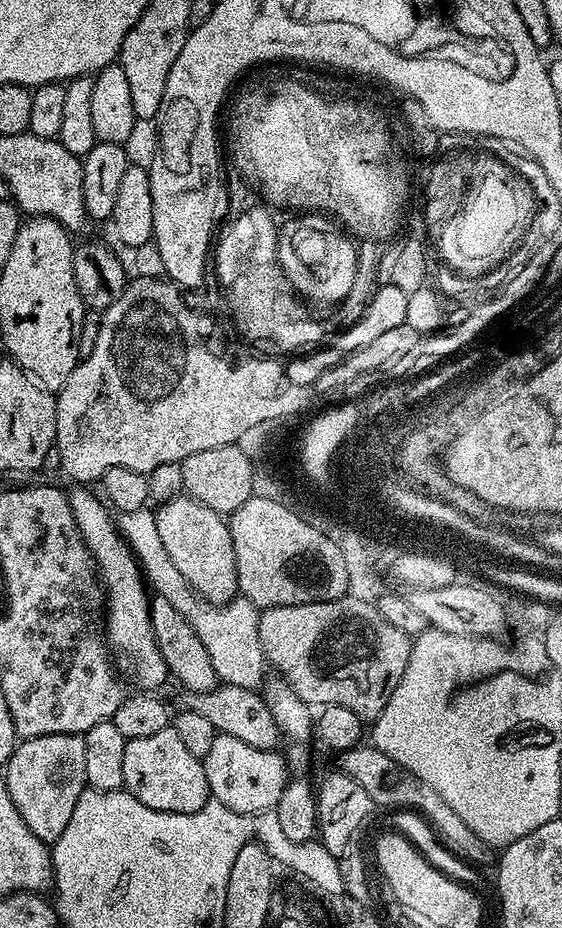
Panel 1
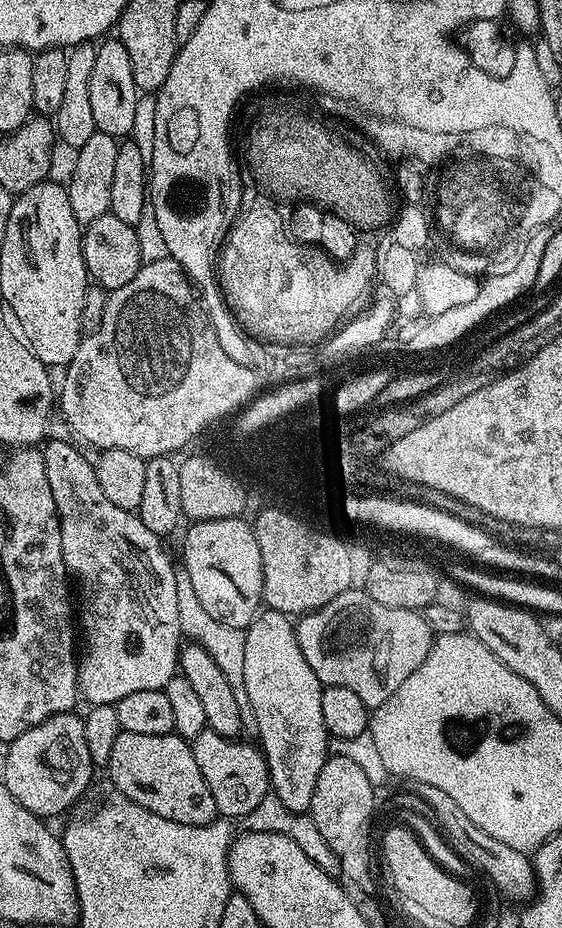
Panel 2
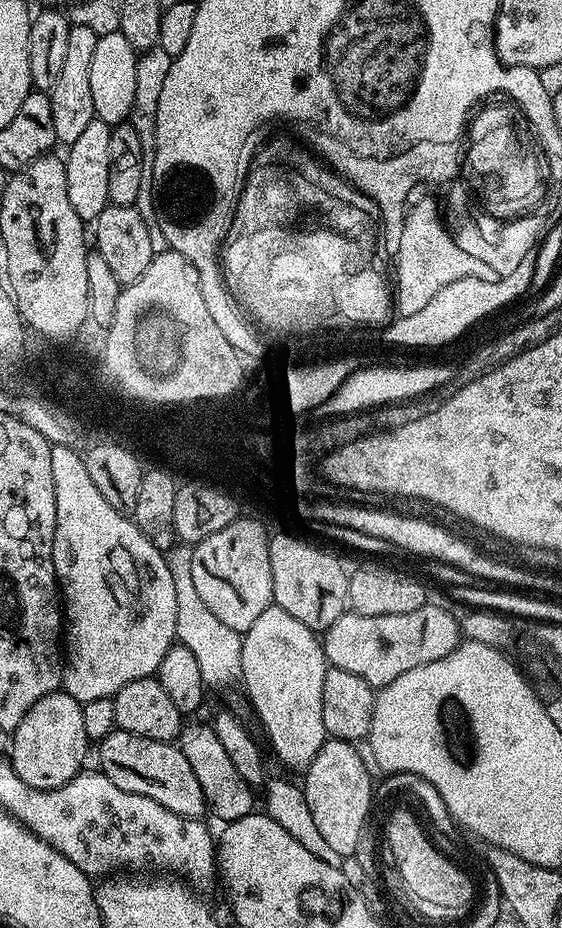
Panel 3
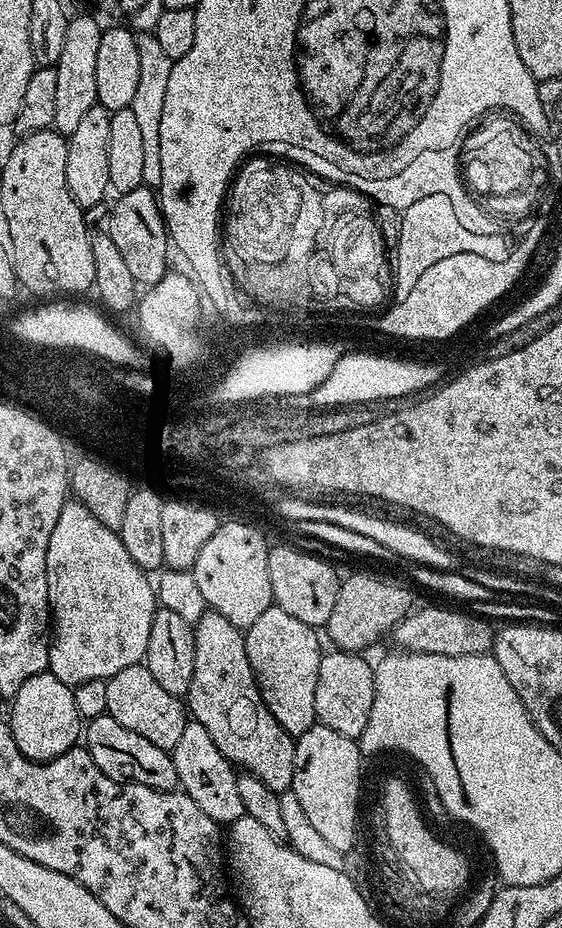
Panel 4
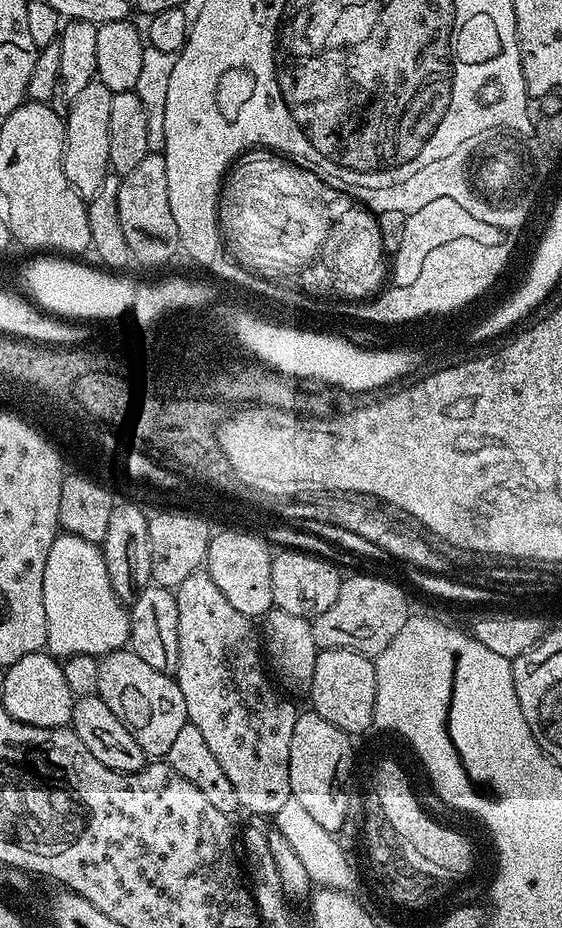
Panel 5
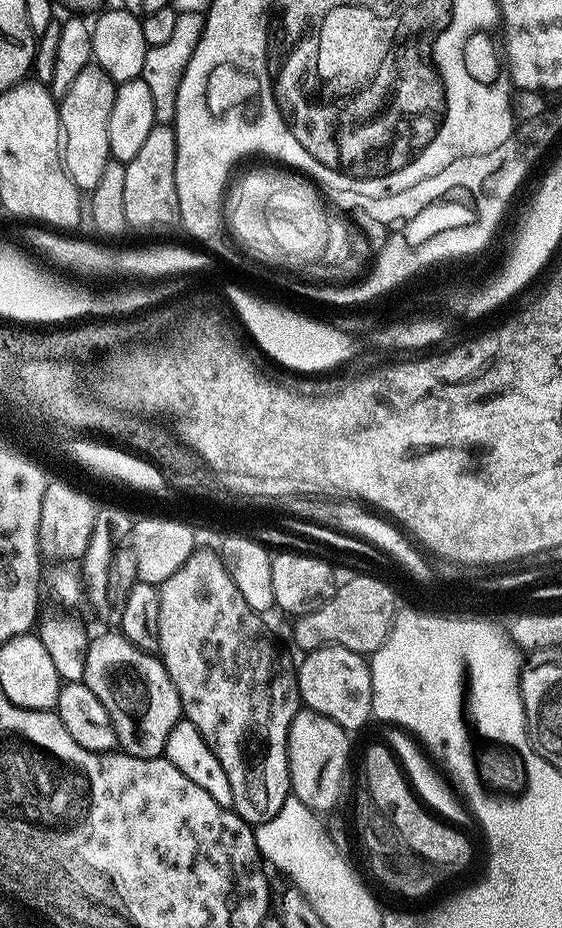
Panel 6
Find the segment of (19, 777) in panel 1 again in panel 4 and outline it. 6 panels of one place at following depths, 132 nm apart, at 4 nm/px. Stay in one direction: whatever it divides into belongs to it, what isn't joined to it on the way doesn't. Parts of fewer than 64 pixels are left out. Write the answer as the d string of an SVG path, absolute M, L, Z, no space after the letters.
M39 672L16 691L11 697L12 720L10 727L12 737L28 760L43 762L53 760L55 756L77 747L78 737L82 732L82 717L74 706L74 694L69 685L63 682L52 672Z

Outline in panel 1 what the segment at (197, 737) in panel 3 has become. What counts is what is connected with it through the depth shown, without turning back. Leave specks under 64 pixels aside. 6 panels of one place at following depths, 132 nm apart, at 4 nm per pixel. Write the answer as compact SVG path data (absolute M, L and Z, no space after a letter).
M217 734L210 751L202 758L211 799L247 816L273 811L290 779L289 761L280 754L276 750L258 750L258 746L250 746L239 738Z

